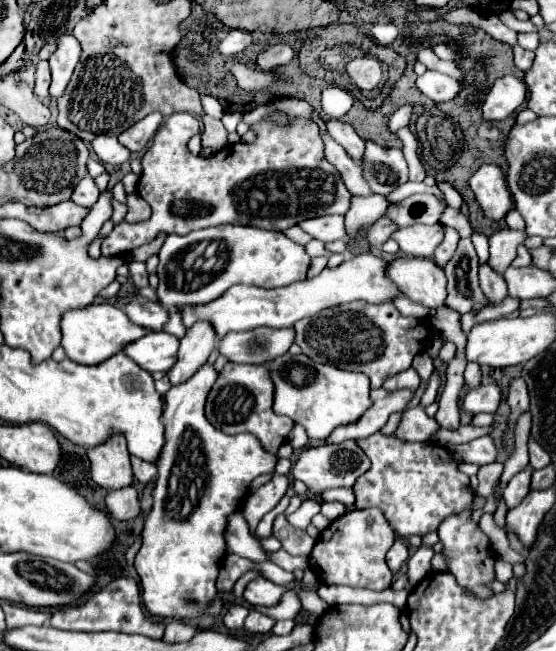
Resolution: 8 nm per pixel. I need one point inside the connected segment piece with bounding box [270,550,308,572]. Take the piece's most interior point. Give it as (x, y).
(284, 560)

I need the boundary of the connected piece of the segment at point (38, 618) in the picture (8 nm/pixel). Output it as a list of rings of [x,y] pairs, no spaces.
[[[2,602],[2,610],[6,614],[6,626],[8,628],[22,628],[28,624],[42,626],[52,614],[48,610],[34,610],[34,608],[24,608],[12,602]]]

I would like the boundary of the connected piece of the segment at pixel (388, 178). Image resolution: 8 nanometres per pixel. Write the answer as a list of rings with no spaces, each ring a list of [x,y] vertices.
[[[366,142],[362,168],[372,192],[376,194],[386,196],[408,182],[408,164],[398,148],[382,148],[374,142]]]

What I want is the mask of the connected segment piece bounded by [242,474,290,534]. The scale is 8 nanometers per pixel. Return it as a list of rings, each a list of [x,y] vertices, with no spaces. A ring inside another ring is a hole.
[[[274,474],[268,484],[260,486],[256,492],[252,492],[252,494],[244,500],[244,504],[242,504],[242,514],[244,514],[244,518],[248,520],[248,524],[250,524],[250,528],[252,528],[252,534],[254,534],[254,530],[256,530],[260,518],[262,518],[264,514],[268,514],[268,512],[280,502],[280,498],[286,494],[288,484],[290,484],[290,482],[288,482],[286,476]]]

